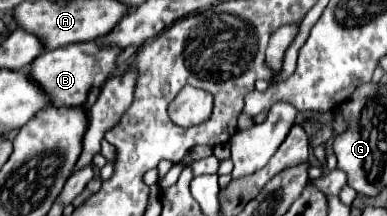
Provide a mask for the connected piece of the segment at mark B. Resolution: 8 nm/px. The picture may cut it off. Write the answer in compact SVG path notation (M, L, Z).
M93 41L73 43L73 45L65 45L61 49L43 51L37 59L33 59L27 65L25 71L31 77L31 81L47 93L51 105L73 107L73 105L85 103L91 87L101 87L109 79L109 75L115 71L115 59L119 53L121 53L121 49L99 47Z

